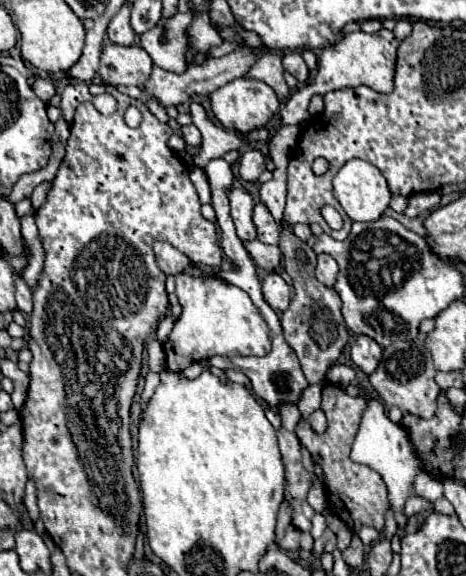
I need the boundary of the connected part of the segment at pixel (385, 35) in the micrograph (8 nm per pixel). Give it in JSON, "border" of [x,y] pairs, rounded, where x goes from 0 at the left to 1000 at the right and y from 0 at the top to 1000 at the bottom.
{"border":[[[818,50],[800,61],[779,54],[758,54],[740,61],[727,75],[697,82],[685,95],[685,123],[667,144],[655,146],[635,160],[624,161],[616,179],[599,193],[599,217],[644,217],[661,212],[667,203],[661,184],[672,165],[697,165],[719,155],[736,151],[770,151],[788,148],[813,161],[835,161],[843,155],[843,130],[848,130],[848,102],[852,102],[856,71],[830,50]]]}

